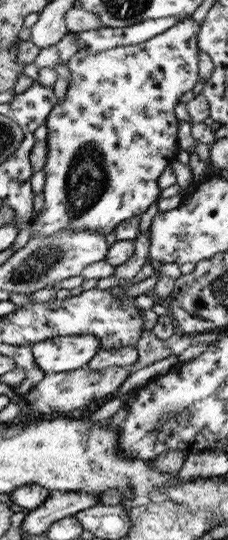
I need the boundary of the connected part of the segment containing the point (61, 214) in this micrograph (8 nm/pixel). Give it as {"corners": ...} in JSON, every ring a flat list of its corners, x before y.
{"corners":[[191,17,183,18,175,22,171,27,168,27,163,33,147,39,136,45,119,46,101,53,85,53,85,51,76,51,69,60,66,61,67,69,69,70,69,81,66,87,63,100,58,101,53,105,47,117,44,119,46,132,47,154,45,164,42,168,45,176,45,185,43,187,43,206,39,210,36,218,29,222,31,225,31,237,48,236,59,230,91,230,105,235,113,231,114,227,143,213,149,205,156,203,160,198,161,191,157,188,157,180,165,167,168,166,171,160,174,159,178,150,177,142,177,124,178,121,173,115,173,107,180,103,179,97,185,91,191,90,197,82,197,47,196,36,200,25]]}

